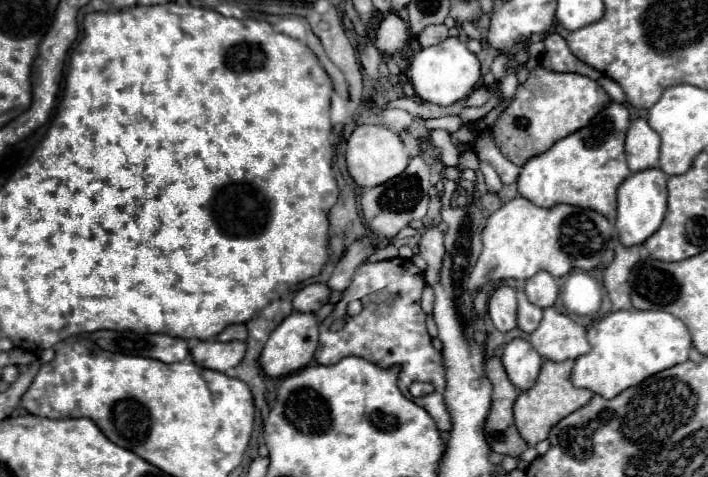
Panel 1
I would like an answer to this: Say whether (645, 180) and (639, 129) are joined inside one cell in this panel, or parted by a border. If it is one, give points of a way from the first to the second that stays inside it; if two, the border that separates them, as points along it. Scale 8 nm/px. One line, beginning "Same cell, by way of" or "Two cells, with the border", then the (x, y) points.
Two cells, with the border (632, 173), (646, 171), (646, 169), (658, 167)

